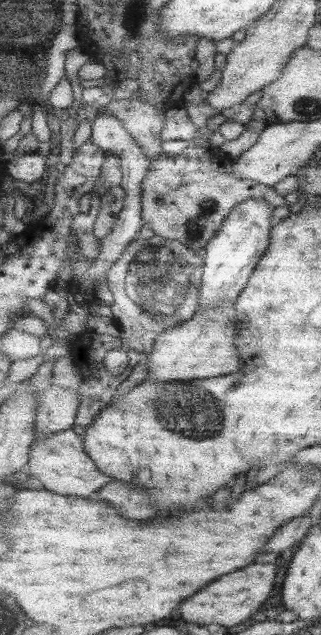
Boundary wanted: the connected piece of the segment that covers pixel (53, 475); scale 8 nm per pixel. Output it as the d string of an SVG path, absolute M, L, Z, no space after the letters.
M73 429L53 436L42 436L38 433L38 438L32 447L32 459L27 466L27 472L30 476L39 478L45 488L57 494L86 499L96 498L99 492L117 479L101 470L97 461L88 453L84 442L85 438Z

